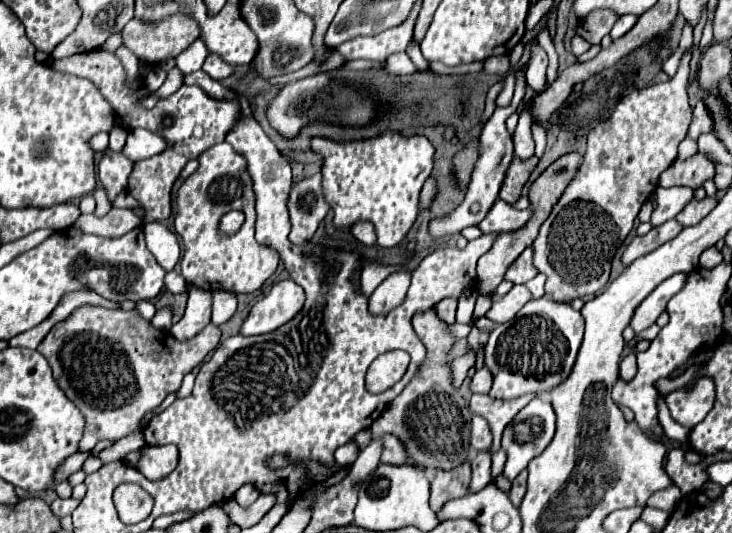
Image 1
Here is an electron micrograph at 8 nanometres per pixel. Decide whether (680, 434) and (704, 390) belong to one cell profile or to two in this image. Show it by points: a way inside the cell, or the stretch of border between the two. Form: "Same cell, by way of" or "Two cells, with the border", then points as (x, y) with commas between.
Two cells, with the border (663, 397), (673, 419), (690, 431)

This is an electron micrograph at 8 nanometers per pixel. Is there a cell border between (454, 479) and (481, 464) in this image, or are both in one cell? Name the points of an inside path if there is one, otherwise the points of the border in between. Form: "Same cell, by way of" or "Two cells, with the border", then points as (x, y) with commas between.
Two cells, with the border (469, 461), (470, 467), (472, 468), (471, 483), (468, 487), (470, 492)

